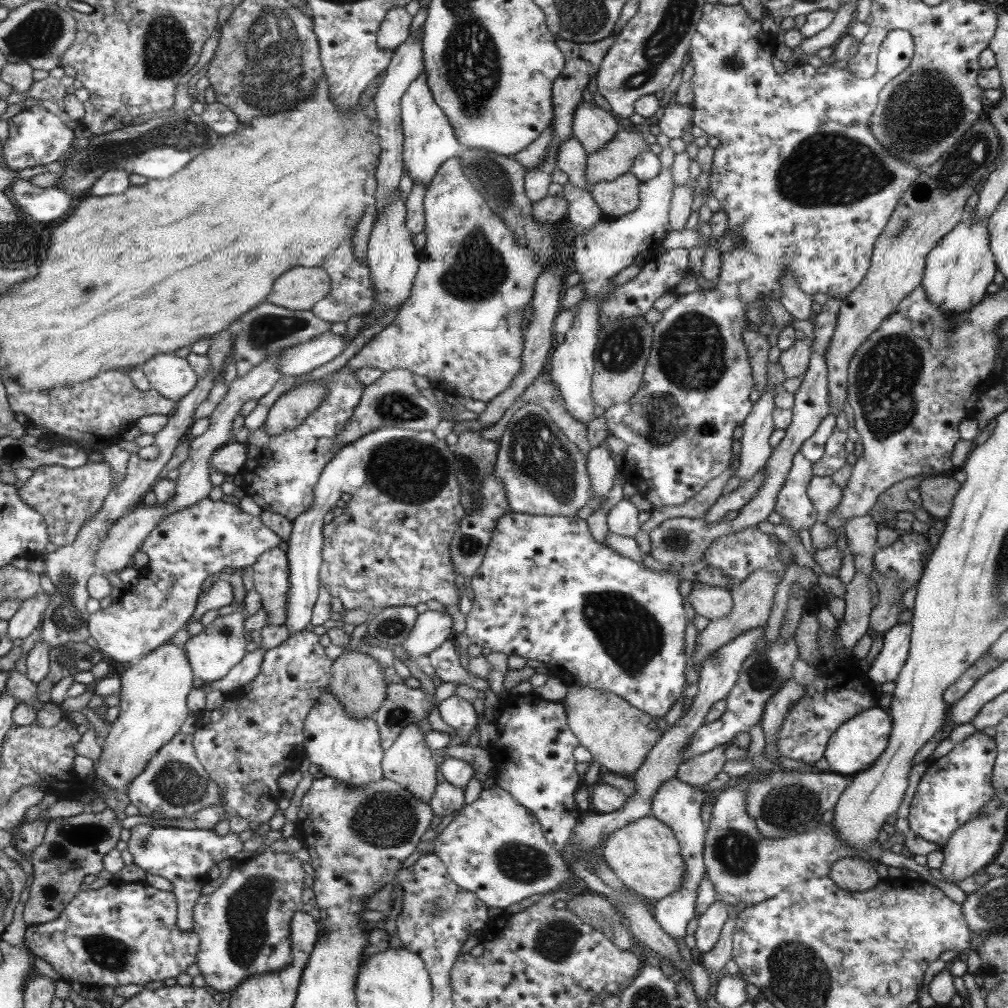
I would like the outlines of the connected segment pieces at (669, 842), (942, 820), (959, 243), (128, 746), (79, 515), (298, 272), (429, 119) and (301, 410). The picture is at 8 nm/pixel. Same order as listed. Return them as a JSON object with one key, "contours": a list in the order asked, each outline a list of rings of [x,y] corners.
{"contours":[[[[647,816],[607,835],[601,845],[603,860],[615,876],[638,897],[654,902],[679,890],[686,863],[682,857],[681,845],[670,826]]],[[[975,731],[948,754],[932,760],[910,800],[909,828],[923,840],[943,847],[959,827],[979,816],[982,808],[996,798],[993,785],[995,759],[994,738]]],[[[969,214],[953,231],[943,236],[926,257],[920,287],[925,289],[931,304],[938,305],[943,312],[956,314],[979,304],[986,295],[985,287],[992,282],[998,270],[990,252],[990,230],[987,221],[979,221]]],[[[168,641],[133,662],[127,670],[119,670],[119,675],[122,684],[120,715],[110,725],[110,731],[101,743],[102,755],[92,764],[90,778],[96,777],[109,788],[126,792],[128,784],[143,772],[159,749],[179,734],[181,724],[190,715],[186,698],[193,688],[194,672],[185,648]]],[[[88,460],[85,466],[77,469],[56,465],[40,467],[19,489],[19,494],[45,517],[50,542],[57,547],[69,546],[78,540],[81,529],[104,507],[106,498],[115,488],[114,482],[115,472],[109,463]]],[[[294,267],[275,280],[275,292],[267,302],[287,310],[310,311],[330,292],[330,277],[322,267]]],[[[422,73],[403,93],[400,100],[400,125],[402,126],[402,168],[412,182],[422,182],[425,187],[433,180],[433,176],[446,160],[459,157],[464,147],[458,143],[450,121],[438,107],[427,85],[426,73]]],[[[315,379],[279,395],[263,423],[267,434],[276,435],[297,426],[320,403],[325,389],[326,382]]]]}

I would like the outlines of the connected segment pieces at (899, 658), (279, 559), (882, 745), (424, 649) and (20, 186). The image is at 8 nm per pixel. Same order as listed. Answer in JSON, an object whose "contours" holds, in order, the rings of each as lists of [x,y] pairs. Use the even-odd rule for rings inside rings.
{"contours":[[[[897,622],[882,634],[881,650],[865,672],[871,683],[880,686],[898,680],[898,674],[909,655],[911,631],[909,623]]],[[[271,548],[252,564],[254,589],[266,612],[266,624],[281,626],[286,619],[287,593],[290,590],[289,561],[286,552]]],[[[879,707],[862,711],[859,715],[853,716],[838,728],[838,731],[830,737],[823,758],[828,762],[829,771],[837,775],[852,777],[861,770],[866,770],[871,763],[882,755],[887,748],[887,736],[892,721],[889,716],[879,710]]],[[[426,609],[417,615],[408,639],[399,645],[405,654],[413,657],[427,656],[431,650],[435,650],[442,642],[453,636],[448,612]]],[[[18,179],[11,187],[15,202],[18,208],[23,209],[23,214],[30,219],[33,223],[48,223],[53,220],[59,220],[63,216],[67,216],[67,212],[73,207],[73,196],[69,196],[67,190],[63,188],[40,188],[36,184],[33,184],[30,180]]]]}

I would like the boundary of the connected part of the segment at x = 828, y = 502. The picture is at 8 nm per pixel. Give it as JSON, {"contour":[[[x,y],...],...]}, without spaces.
{"contour":[[[830,476],[811,478],[806,493],[817,511],[817,521],[822,522],[832,513],[840,499],[840,491]]]}

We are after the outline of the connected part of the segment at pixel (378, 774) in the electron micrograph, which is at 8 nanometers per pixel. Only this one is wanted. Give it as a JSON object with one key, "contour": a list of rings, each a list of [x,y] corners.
{"contour":[[[325,691],[318,697],[318,703],[311,708],[306,721],[302,724],[305,740],[303,749],[306,758],[317,766],[324,777],[331,777],[349,784],[350,788],[360,788],[364,784],[383,779],[381,734],[373,718],[351,719],[343,710],[342,702],[334,694]]]}

